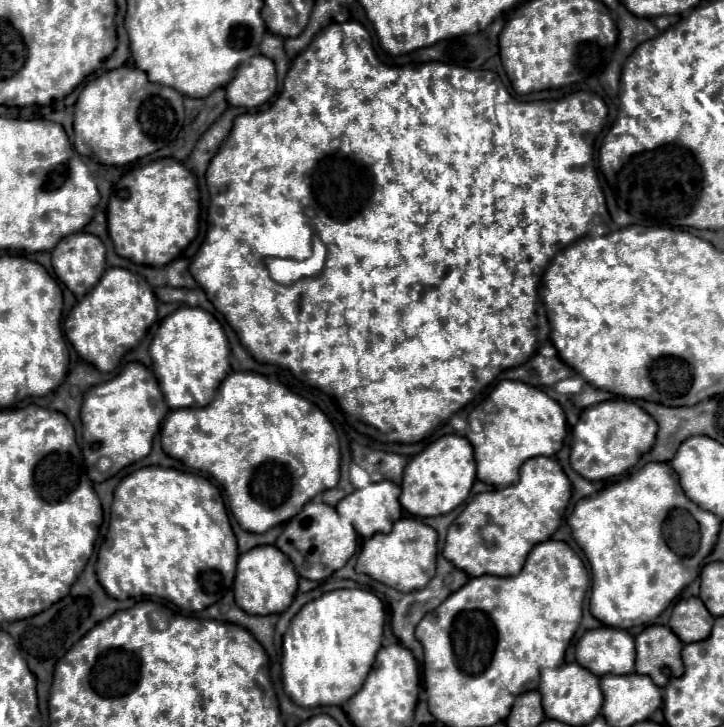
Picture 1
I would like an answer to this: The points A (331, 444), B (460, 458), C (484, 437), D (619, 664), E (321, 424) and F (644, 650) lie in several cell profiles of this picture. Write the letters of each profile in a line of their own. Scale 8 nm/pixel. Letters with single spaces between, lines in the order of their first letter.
A E
B
C
D
F

